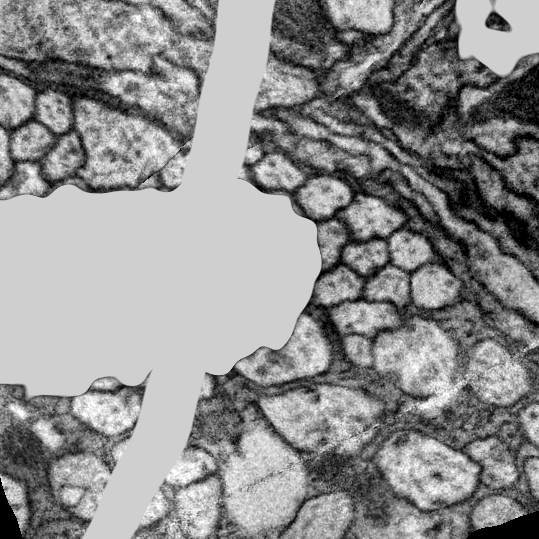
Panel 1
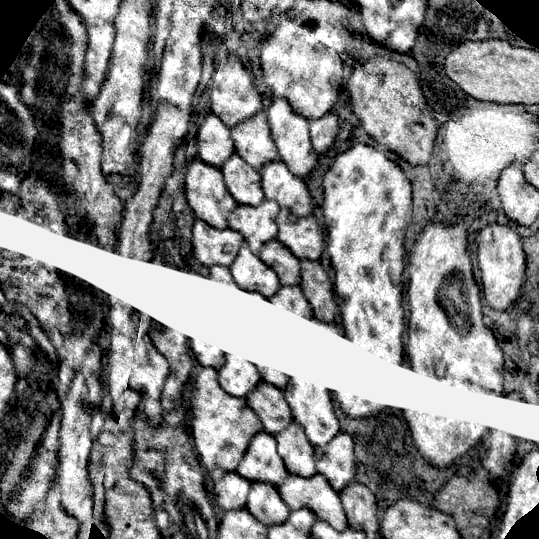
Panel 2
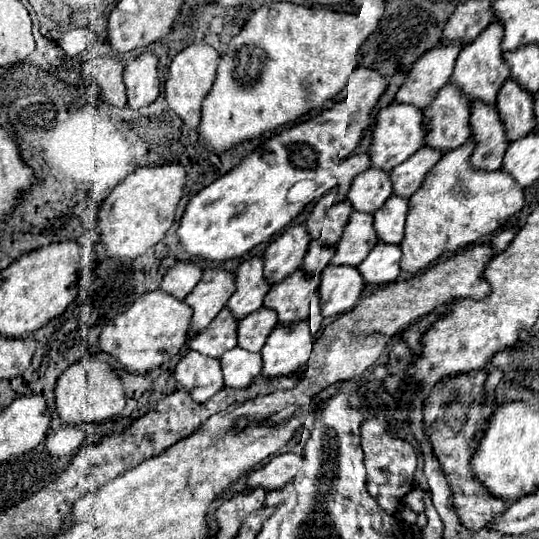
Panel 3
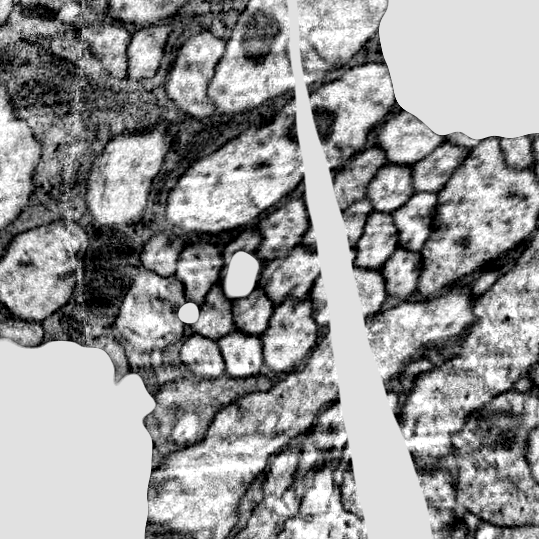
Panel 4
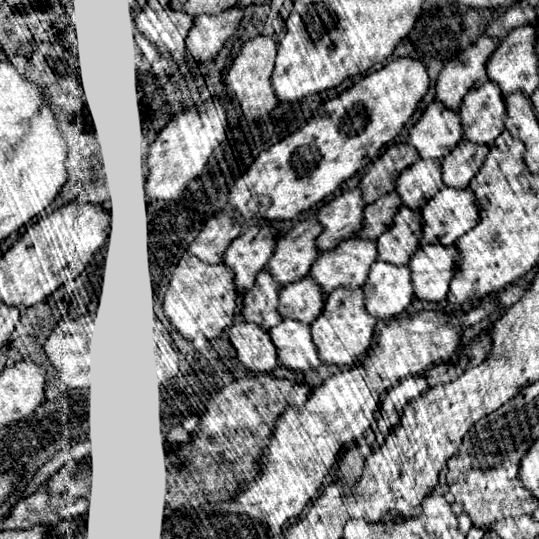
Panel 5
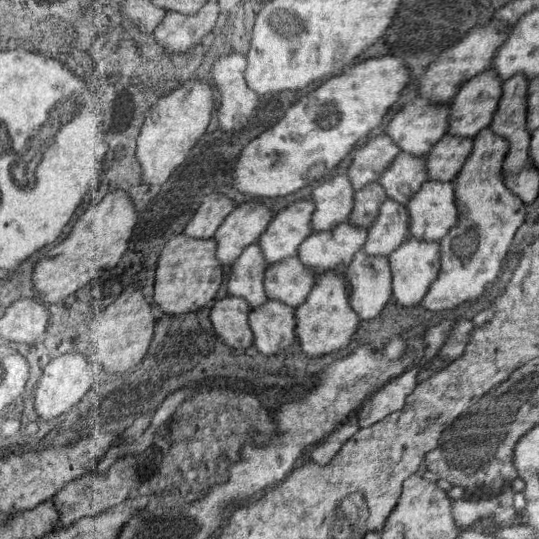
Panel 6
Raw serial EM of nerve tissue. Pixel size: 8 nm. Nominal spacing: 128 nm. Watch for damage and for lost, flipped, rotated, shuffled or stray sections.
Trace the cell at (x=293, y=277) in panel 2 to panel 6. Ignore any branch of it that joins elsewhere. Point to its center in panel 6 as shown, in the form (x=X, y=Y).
(x=366, y=209)

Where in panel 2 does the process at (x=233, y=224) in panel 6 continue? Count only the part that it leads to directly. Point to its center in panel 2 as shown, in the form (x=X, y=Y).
(x=288, y=131)

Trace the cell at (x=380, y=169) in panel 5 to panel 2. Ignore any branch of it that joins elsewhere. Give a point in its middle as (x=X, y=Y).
(x=314, y=286)

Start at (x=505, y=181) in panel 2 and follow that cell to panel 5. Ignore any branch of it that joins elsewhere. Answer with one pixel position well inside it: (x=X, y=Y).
(x=211, y=31)

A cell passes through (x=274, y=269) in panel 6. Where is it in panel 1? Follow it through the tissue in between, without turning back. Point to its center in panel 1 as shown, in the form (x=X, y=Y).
(x=369, y=258)

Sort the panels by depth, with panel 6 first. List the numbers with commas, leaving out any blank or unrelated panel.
6, 5, 4, 3, 1, 2

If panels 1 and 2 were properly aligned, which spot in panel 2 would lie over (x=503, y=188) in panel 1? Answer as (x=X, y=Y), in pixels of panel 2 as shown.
(x=102, y=134)

